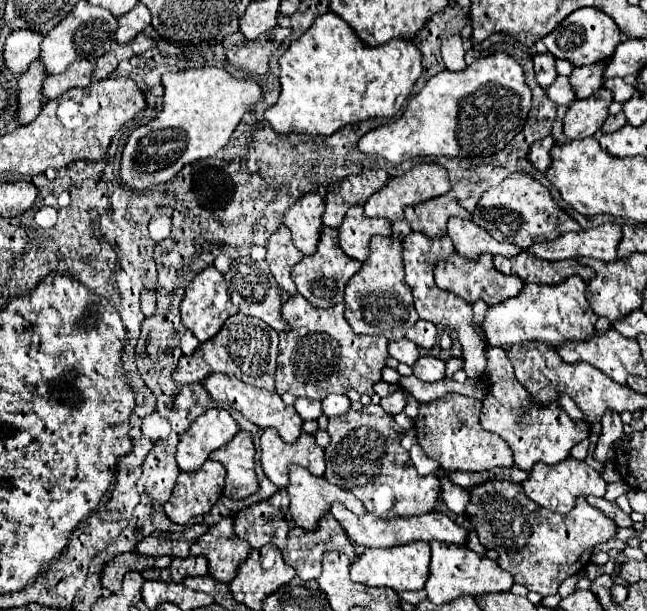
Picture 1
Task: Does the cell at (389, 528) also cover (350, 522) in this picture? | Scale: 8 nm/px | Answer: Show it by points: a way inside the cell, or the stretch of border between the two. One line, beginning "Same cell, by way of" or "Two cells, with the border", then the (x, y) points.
Same cell, by way of (380, 540)

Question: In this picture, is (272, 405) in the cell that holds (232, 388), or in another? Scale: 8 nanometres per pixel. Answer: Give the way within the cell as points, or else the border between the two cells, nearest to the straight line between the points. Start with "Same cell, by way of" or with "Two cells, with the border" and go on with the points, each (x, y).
Same cell, by way of (250, 409)

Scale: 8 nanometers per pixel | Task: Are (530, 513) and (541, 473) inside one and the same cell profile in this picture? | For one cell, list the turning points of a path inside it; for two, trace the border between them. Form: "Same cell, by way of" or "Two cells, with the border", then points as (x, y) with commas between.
Two cells, with the border (521, 483), (529, 499), (538, 503), (538, 506), (545, 507), (546, 510), (554, 511), (558, 514), (572, 511), (577, 497), (583, 496), (587, 498)

